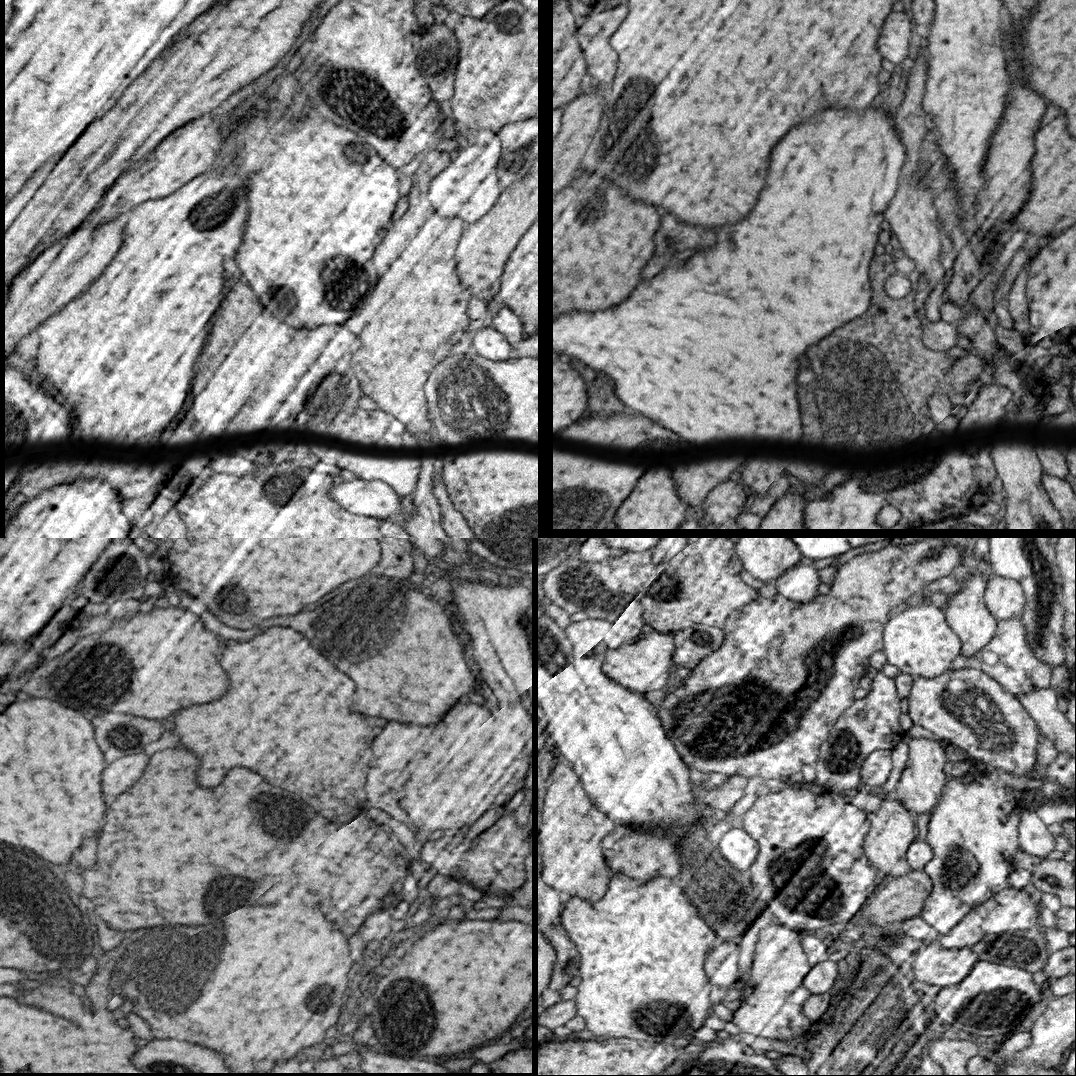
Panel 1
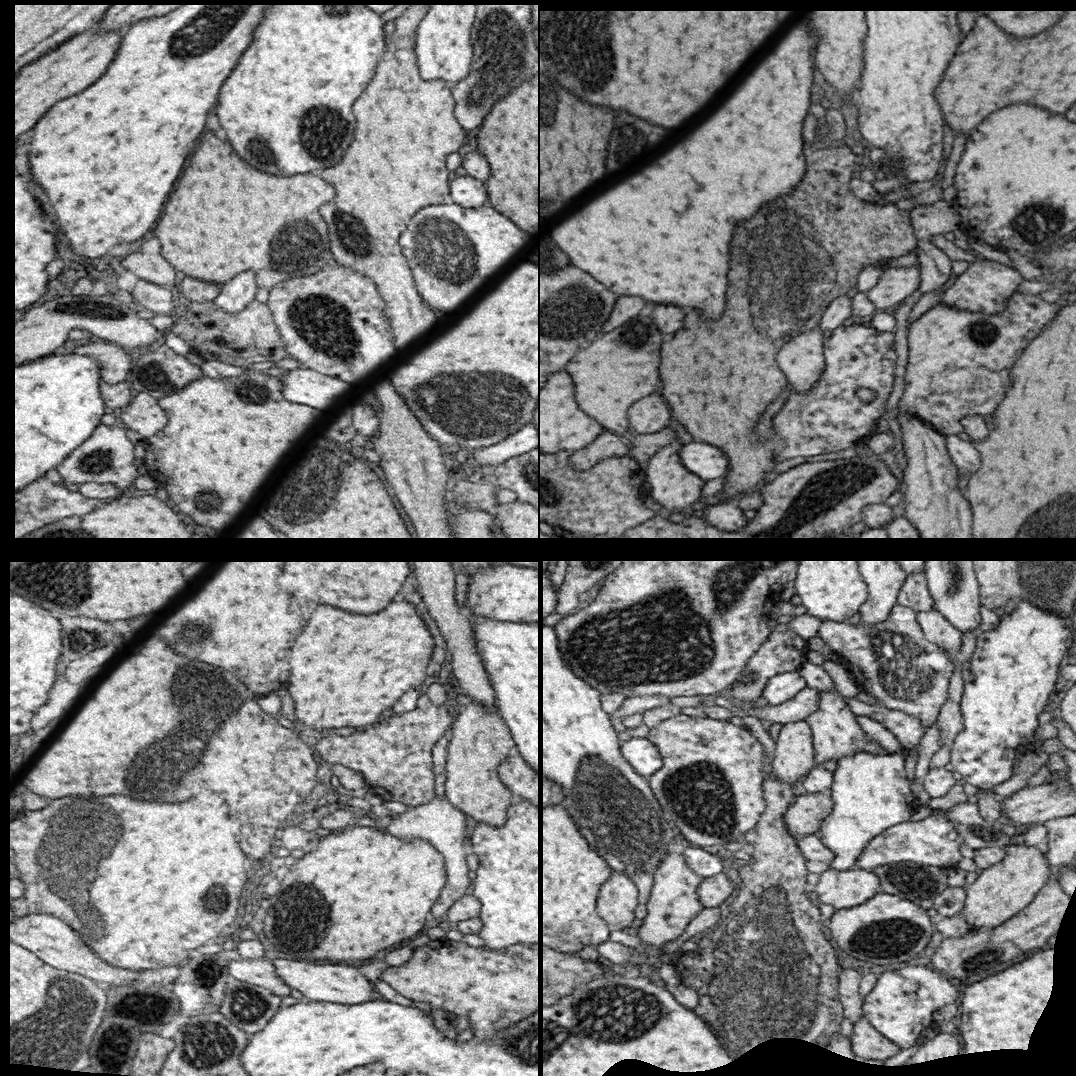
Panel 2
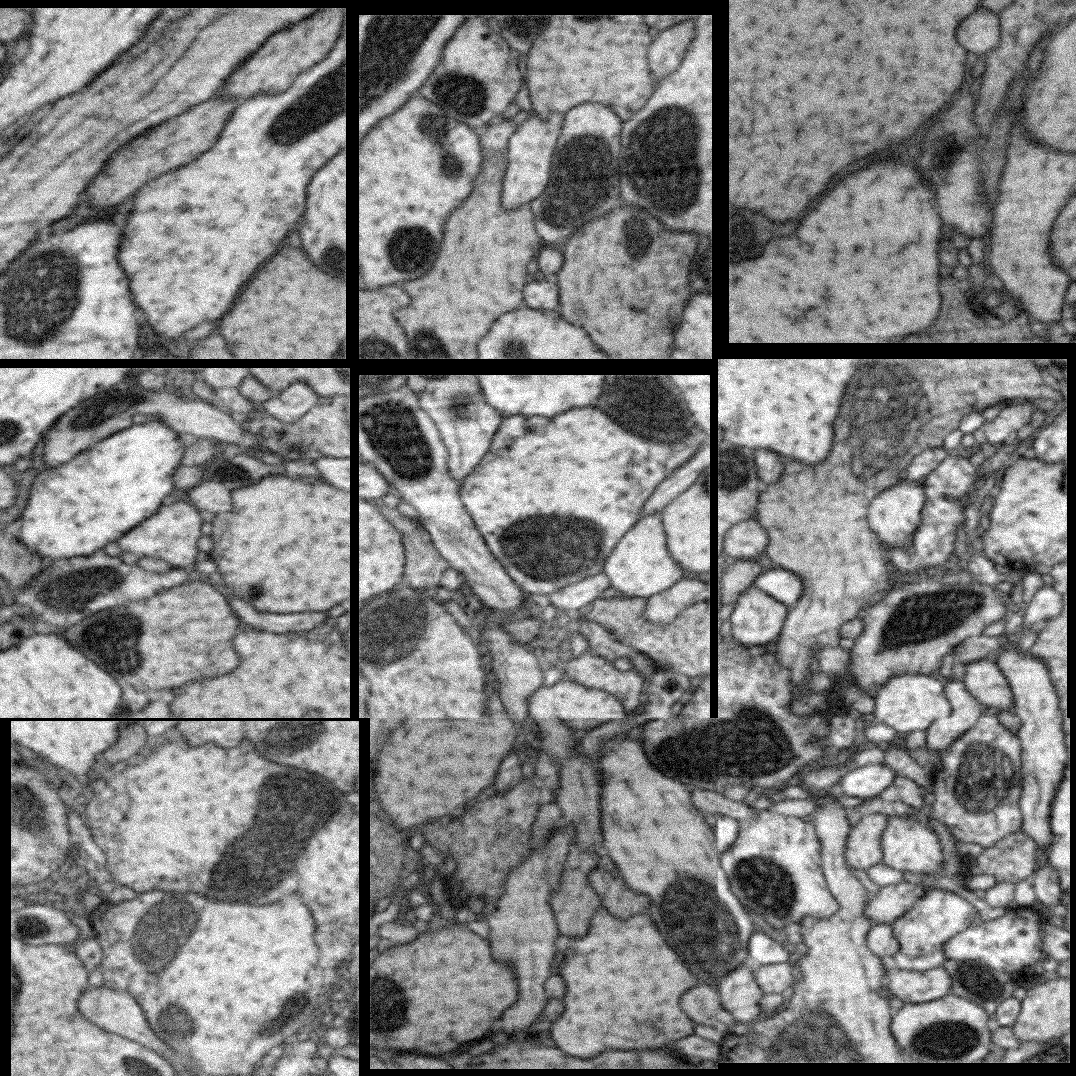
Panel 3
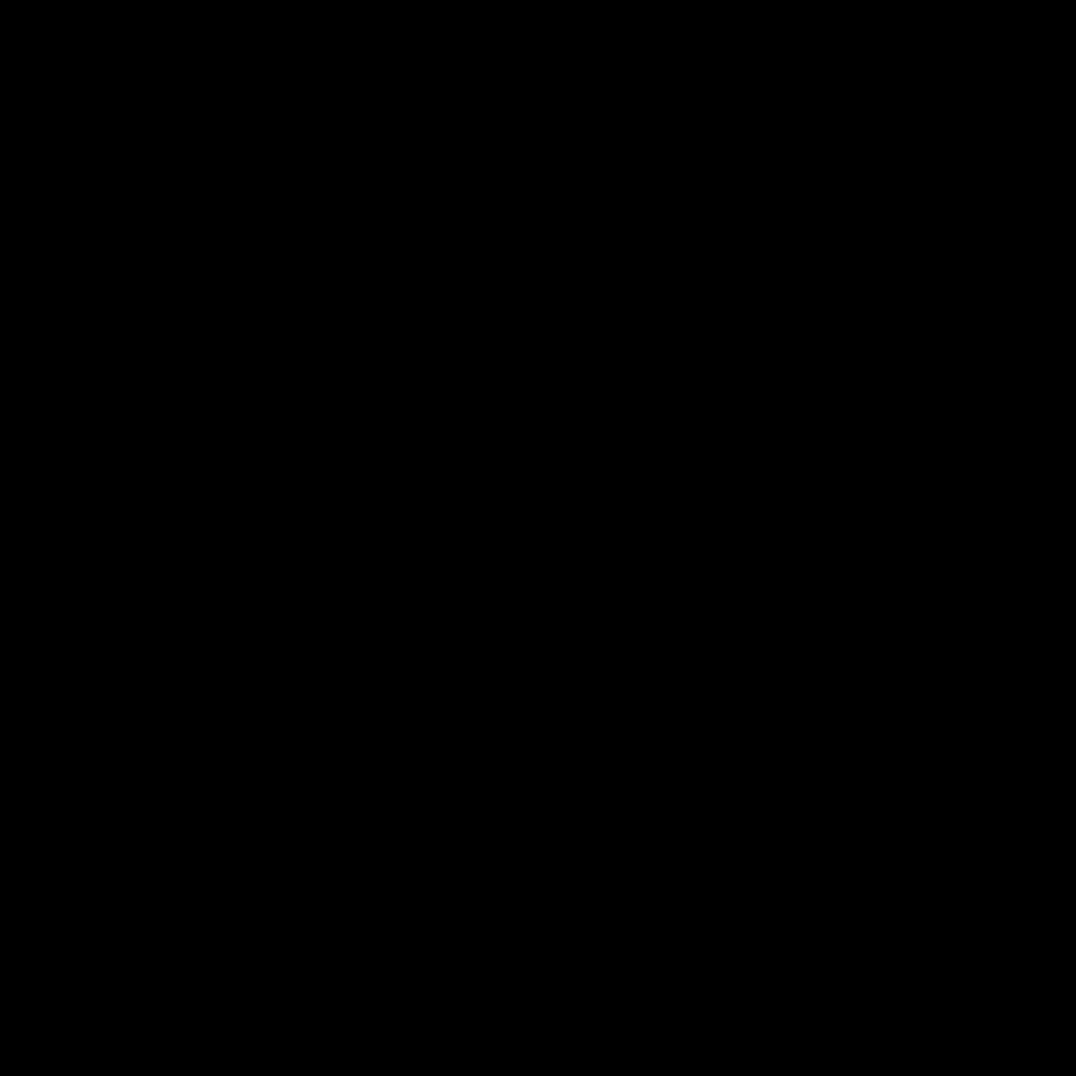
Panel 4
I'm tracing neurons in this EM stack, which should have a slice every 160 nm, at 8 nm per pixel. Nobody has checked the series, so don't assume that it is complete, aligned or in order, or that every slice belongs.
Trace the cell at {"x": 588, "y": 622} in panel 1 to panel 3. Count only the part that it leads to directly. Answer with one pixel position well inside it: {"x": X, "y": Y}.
{"x": 589, "y": 669}

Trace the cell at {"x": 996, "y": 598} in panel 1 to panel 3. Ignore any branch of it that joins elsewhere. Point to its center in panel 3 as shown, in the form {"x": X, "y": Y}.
{"x": 984, "y": 681}

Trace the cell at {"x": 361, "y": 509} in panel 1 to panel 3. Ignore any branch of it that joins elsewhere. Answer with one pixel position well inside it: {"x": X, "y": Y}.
{"x": 364, "y": 481}

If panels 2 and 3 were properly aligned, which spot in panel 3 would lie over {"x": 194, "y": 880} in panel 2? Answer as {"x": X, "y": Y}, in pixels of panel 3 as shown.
{"x": 275, "y": 969}

